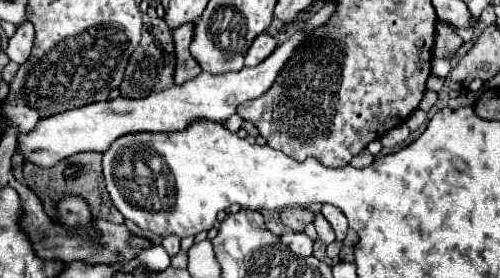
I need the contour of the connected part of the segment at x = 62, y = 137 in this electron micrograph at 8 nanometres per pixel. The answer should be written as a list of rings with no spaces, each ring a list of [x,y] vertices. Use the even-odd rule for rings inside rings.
[[[294,33],[286,43],[282,43],[268,59],[264,59],[256,67],[244,67],[238,73],[222,73],[222,75],[210,75],[200,73],[194,79],[186,81],[184,85],[174,85],[170,89],[164,89],[160,93],[152,93],[144,99],[124,99],[116,97],[112,101],[98,101],[90,103],[72,111],[64,111],[46,119],[40,119],[38,125],[20,137],[18,147],[26,161],[40,165],[40,167],[54,167],[60,159],[66,159],[68,155],[82,153],[82,151],[108,151],[114,139],[148,131],[148,133],[176,133],[184,131],[188,125],[208,119],[208,121],[224,121],[230,115],[236,113],[236,107],[240,103],[246,103],[250,99],[260,97],[268,87],[272,87],[278,71],[286,65],[286,61],[292,57],[292,53],[304,43],[308,33]]]

